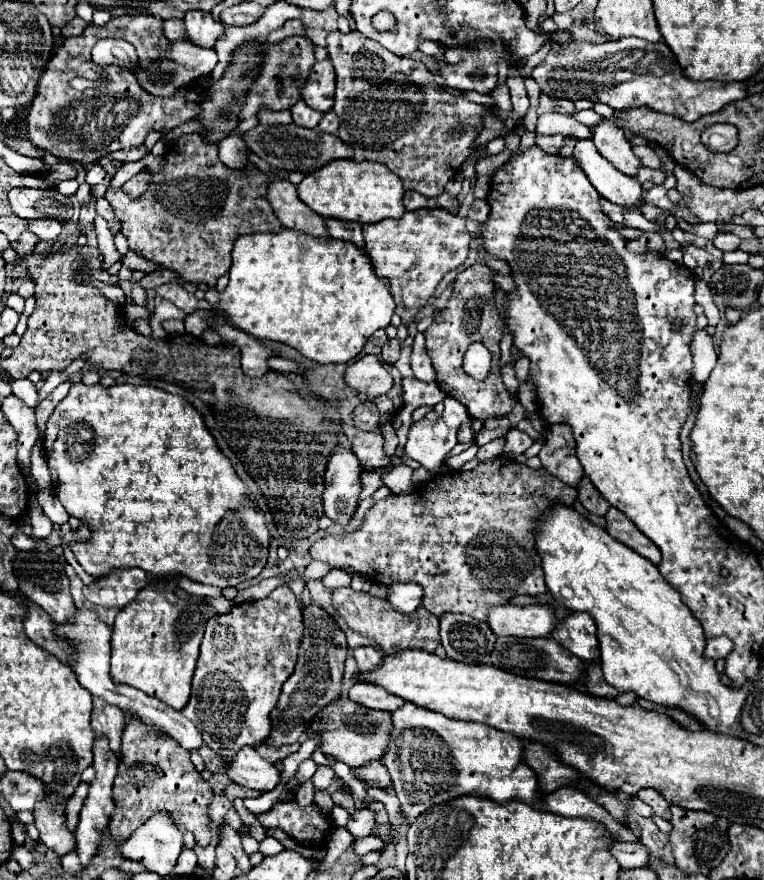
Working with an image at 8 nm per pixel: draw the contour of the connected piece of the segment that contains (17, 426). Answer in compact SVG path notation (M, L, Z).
M9 395L3 399L1 411L5 413L7 421L13 425L13 429L19 435L19 463L23 469L23 475L29 477L29 469L31 469L31 447L37 441L37 425L35 425L35 411L31 407L27 407L19 397Z

